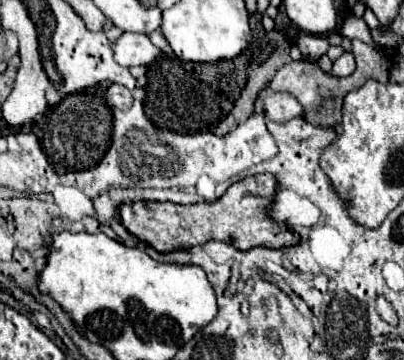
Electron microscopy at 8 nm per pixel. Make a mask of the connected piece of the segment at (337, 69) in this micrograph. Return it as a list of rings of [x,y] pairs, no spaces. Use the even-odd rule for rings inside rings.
[[[343,53],[337,61],[333,61],[331,73],[335,77],[349,77],[353,71],[355,71],[355,59],[351,53]]]

